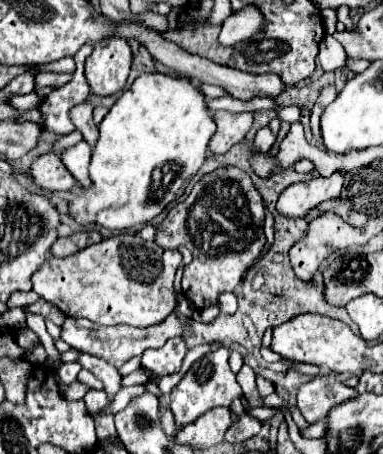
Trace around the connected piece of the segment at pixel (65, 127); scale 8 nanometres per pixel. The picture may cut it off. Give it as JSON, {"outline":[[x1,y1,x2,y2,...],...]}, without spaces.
{"outline":[[86,44,80,52,76,52,76,56,74,56,76,72,74,72,72,80,60,88,54,88,48,96,44,96,44,100,40,104,44,128,56,136,64,136,64,134,70,134,76,130,76,126,70,122,68,110,76,104,86,102,90,96,90,86,84,78,84,60,90,52,92,52,90,44]]}

